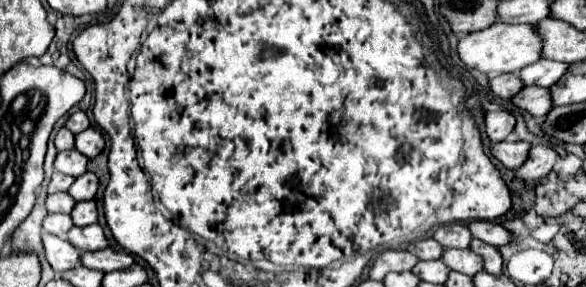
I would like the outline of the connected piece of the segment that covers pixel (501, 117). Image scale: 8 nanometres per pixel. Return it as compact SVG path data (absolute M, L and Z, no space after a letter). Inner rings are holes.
M500 110L500 112L486 112L484 124L486 124L486 136L490 138L490 142L502 142L514 130L516 120L510 112Z

